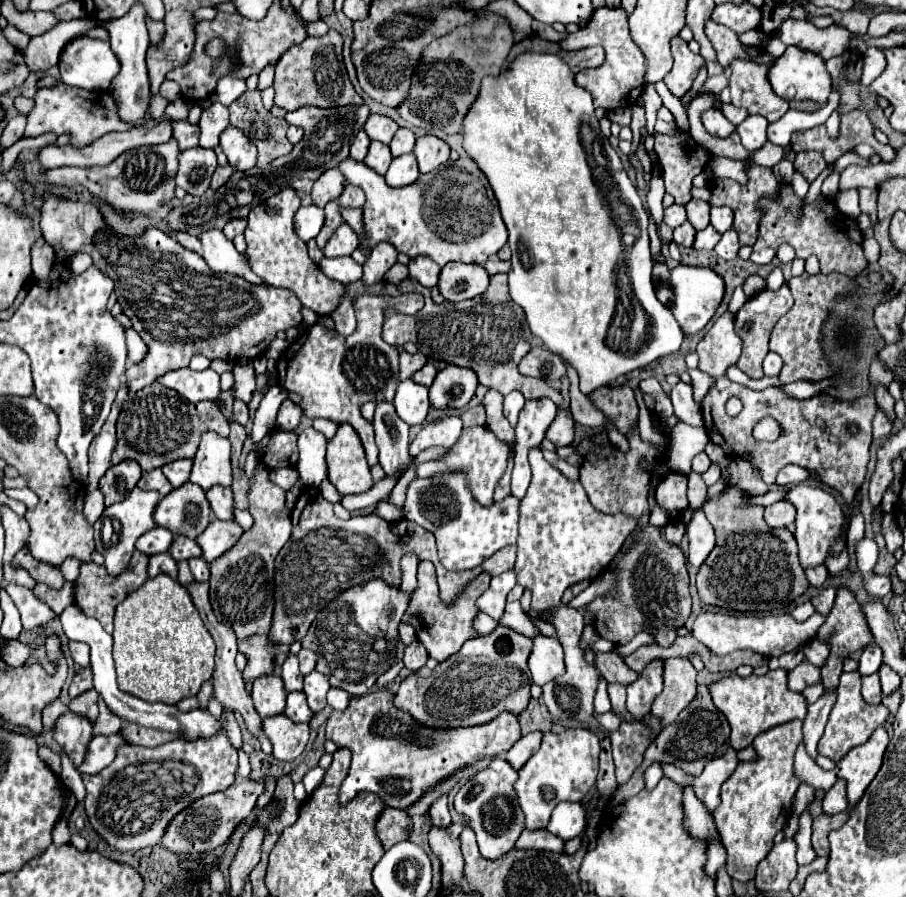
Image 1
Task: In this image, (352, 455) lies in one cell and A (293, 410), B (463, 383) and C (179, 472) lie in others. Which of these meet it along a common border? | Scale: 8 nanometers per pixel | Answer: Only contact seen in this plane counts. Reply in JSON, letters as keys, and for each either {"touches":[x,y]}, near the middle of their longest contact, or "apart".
{"A":"apart","B":"apart","C":"apart"}

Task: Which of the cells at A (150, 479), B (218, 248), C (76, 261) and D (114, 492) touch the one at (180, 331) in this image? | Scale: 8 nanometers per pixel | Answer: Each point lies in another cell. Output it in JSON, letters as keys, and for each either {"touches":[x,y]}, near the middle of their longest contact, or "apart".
{"A":"apart","B":{"touches":[228,273]},"C":{"touches":[83,253]},"D":"apart"}

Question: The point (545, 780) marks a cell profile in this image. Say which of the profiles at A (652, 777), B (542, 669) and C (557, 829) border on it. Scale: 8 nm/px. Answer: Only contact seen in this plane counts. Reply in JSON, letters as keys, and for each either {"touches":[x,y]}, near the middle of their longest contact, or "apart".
{"A":"apart","B":"apart","C":{"touches":[555,807]}}

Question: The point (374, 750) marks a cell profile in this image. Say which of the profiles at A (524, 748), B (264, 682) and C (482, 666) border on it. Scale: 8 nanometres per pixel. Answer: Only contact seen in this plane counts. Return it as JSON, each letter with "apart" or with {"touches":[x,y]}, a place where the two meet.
{"A":{"touches":[511,746]},"B":"apart","C":{"touches":[448,727]}}

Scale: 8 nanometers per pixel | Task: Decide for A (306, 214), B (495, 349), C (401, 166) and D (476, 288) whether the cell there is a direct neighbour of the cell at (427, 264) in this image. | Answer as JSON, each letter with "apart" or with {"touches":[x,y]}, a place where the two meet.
{"A":"apart","B":{"touches":[419,282]},"C":"apart","D":{"touches":[438,276]}}

